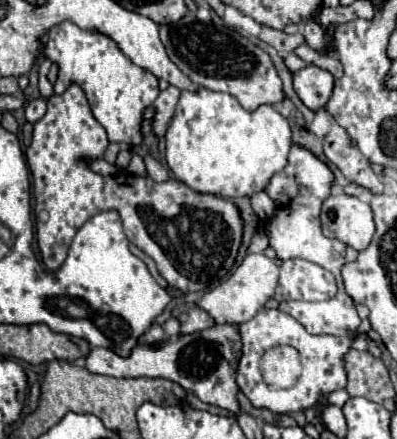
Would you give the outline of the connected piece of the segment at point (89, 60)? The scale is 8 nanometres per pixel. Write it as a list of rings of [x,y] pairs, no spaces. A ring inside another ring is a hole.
[[[71,22],[51,28],[43,54],[59,66],[58,78],[53,85],[54,93],[61,95],[71,84],[79,84],[87,94],[93,116],[107,130],[109,142],[119,142],[129,148],[135,148],[143,142],[143,112],[159,96],[157,78],[151,72],[135,66],[111,38],[85,32]]]

